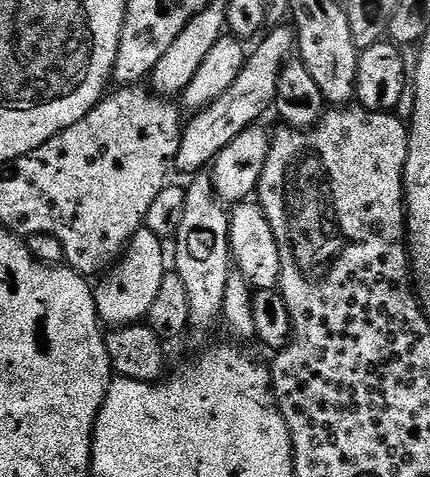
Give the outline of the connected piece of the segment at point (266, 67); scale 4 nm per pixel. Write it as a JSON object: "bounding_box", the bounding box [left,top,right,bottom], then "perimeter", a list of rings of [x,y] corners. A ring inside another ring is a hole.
{"bounding_box":[174,24,297,176],"perimeter":[[[277,24],[272,29],[256,43],[258,46],[254,50],[252,47],[248,51],[245,67],[243,72],[239,72],[239,76],[235,76],[235,84],[231,84],[231,88],[227,88],[227,92],[223,92],[223,96],[219,96],[219,100],[211,103],[206,110],[196,111],[192,115],[193,120],[184,125],[179,152],[174,162],[176,171],[178,169],[185,173],[185,176],[200,173],[212,163],[218,152],[233,142],[236,136],[241,135],[250,126],[258,125],[262,121],[261,117],[268,110],[270,113],[274,109],[277,100],[279,72],[292,55],[289,53],[294,53],[297,32],[289,24]]]}

